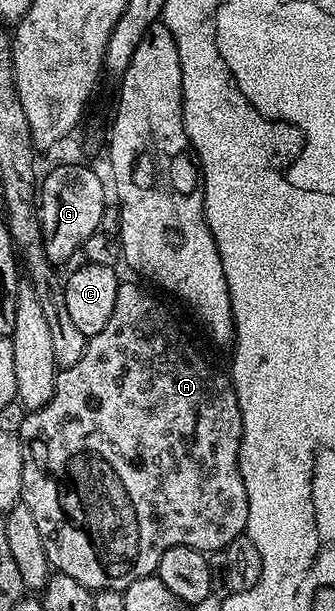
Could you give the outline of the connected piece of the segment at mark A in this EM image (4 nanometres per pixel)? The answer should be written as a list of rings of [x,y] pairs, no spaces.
[[[126,280],[119,281],[118,299],[112,312],[112,320],[108,320],[104,332],[95,334],[87,341],[86,351],[79,362],[59,369],[52,400],[48,400],[46,406],[27,413],[20,435],[24,452],[21,505],[32,511],[32,517],[40,527],[44,552],[48,552],[51,567],[59,574],[72,576],[72,580],[80,580],[80,584],[84,584],[84,588],[92,592],[125,592],[136,580],[151,577],[157,571],[160,556],[164,556],[168,548],[190,546],[193,550],[203,552],[225,551],[226,546],[236,540],[236,536],[246,533],[248,524],[248,492],[244,488],[238,463],[242,443],[242,417],[231,379],[223,371],[222,375],[206,363],[205,356],[182,335],[169,308],[160,299],[153,298],[145,290],[145,285],[142,286]]]

